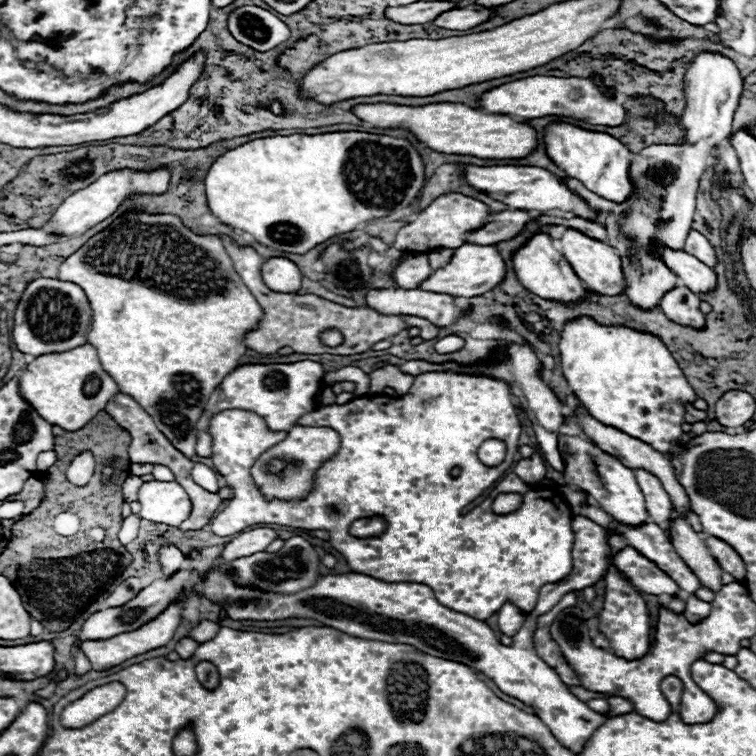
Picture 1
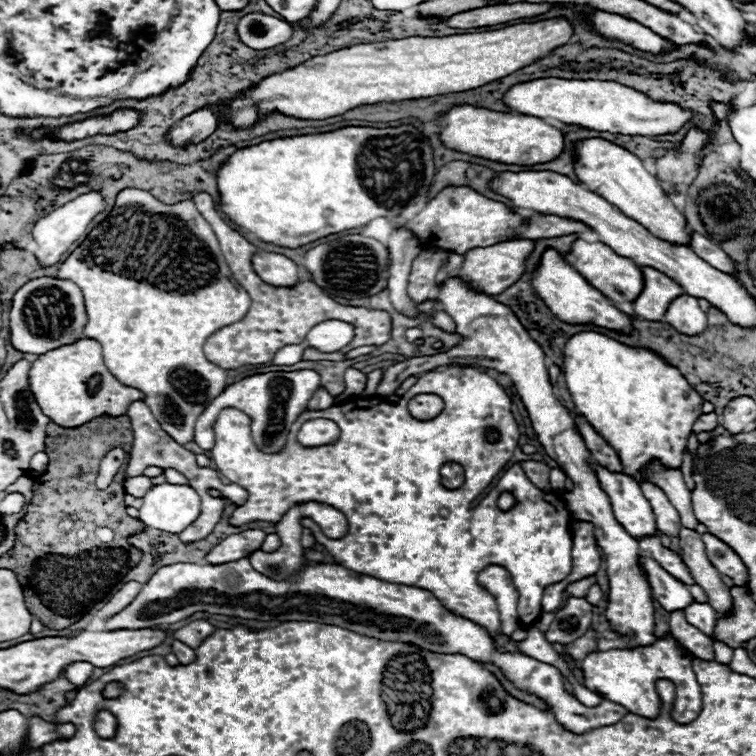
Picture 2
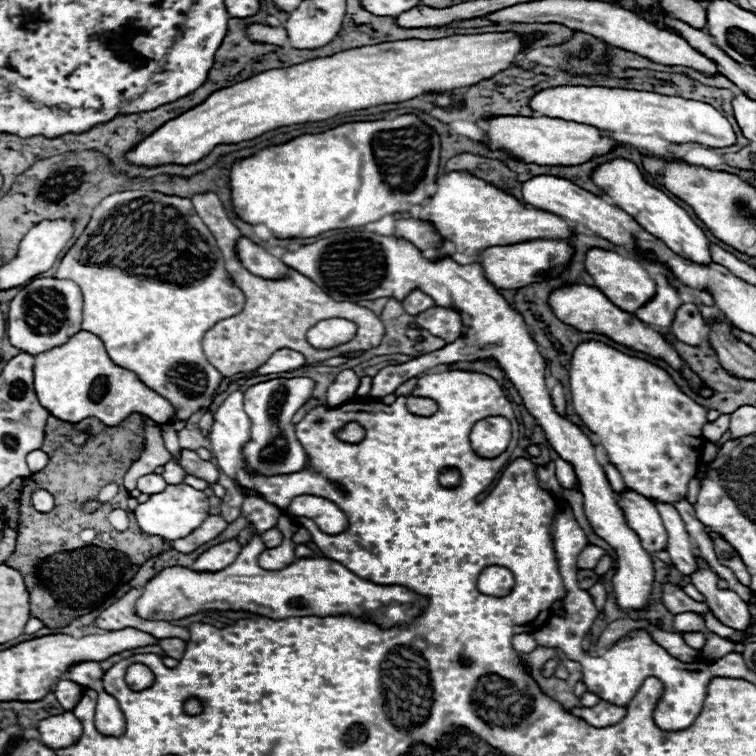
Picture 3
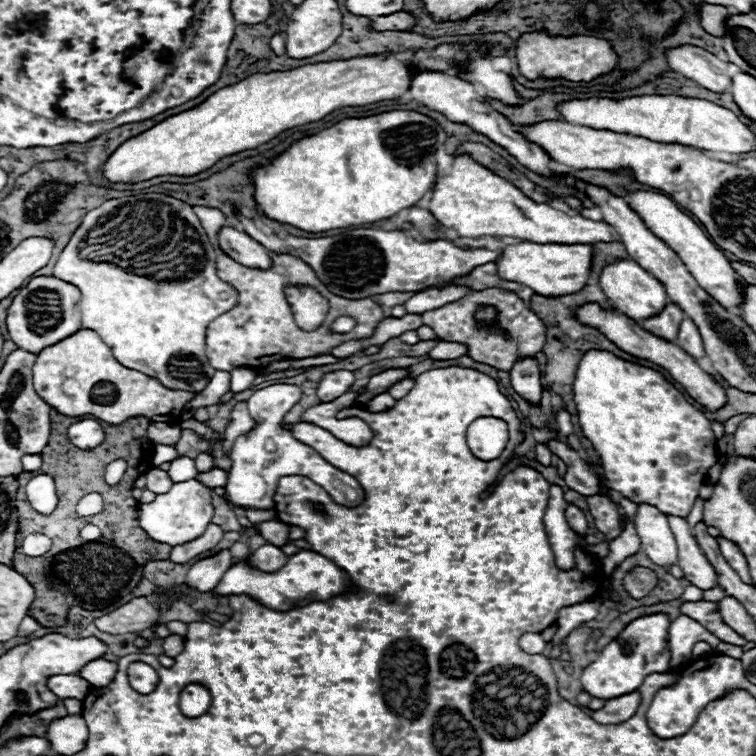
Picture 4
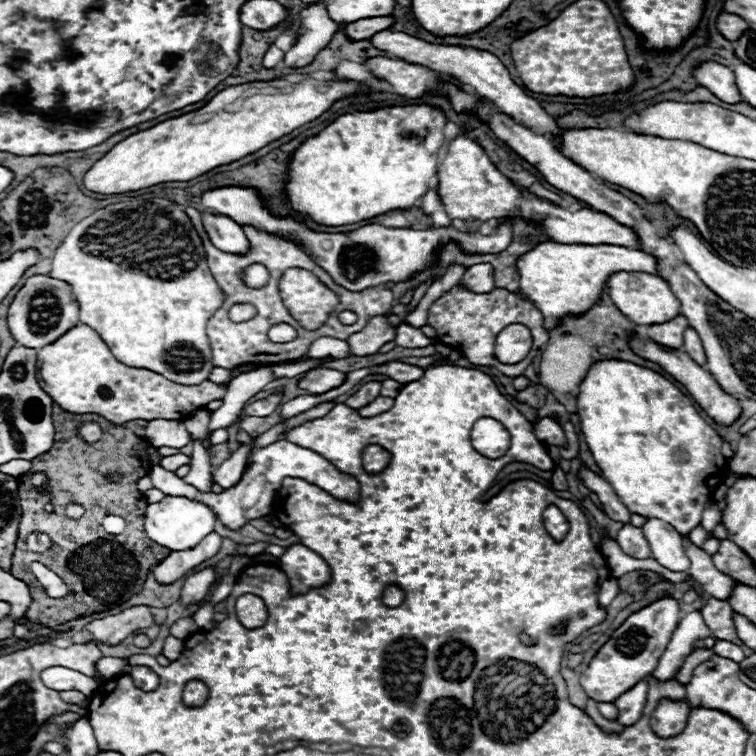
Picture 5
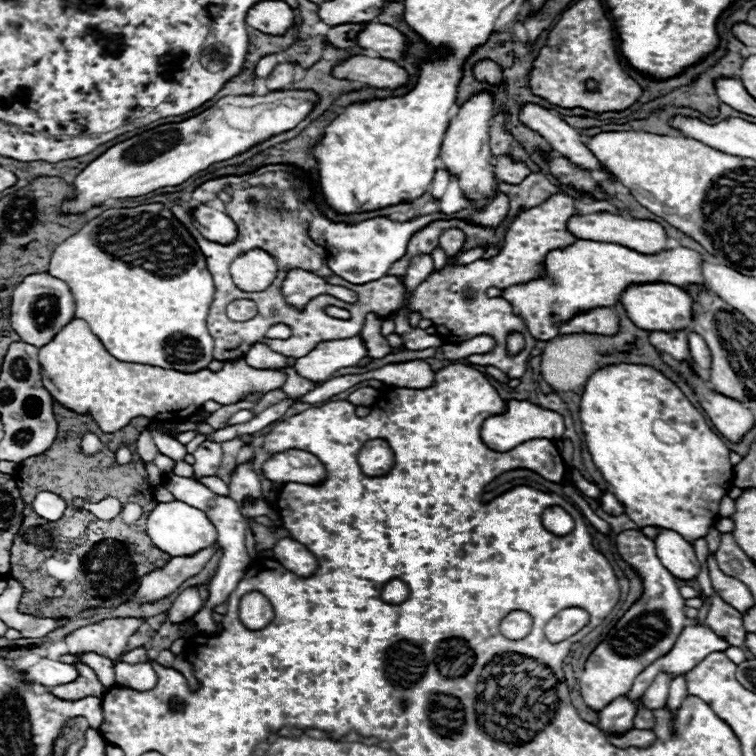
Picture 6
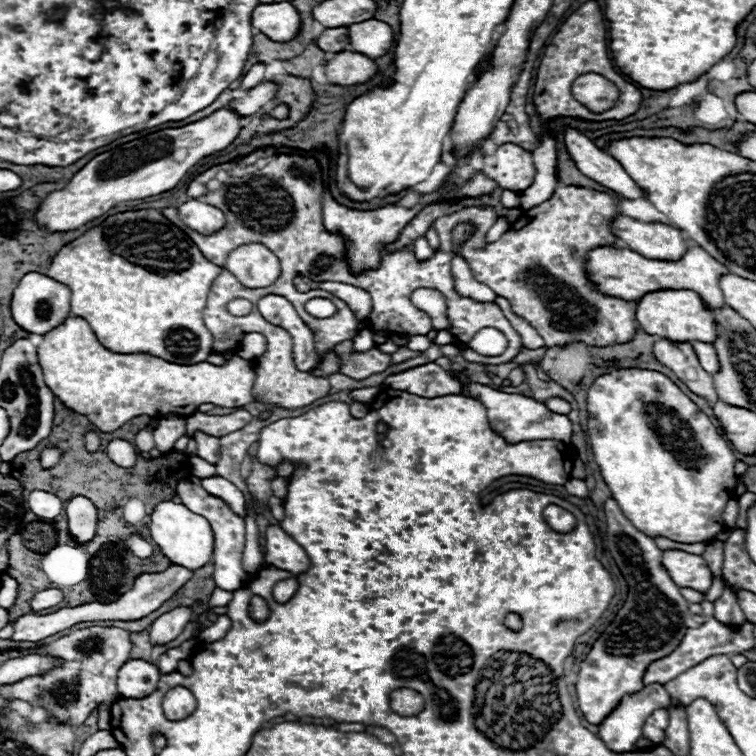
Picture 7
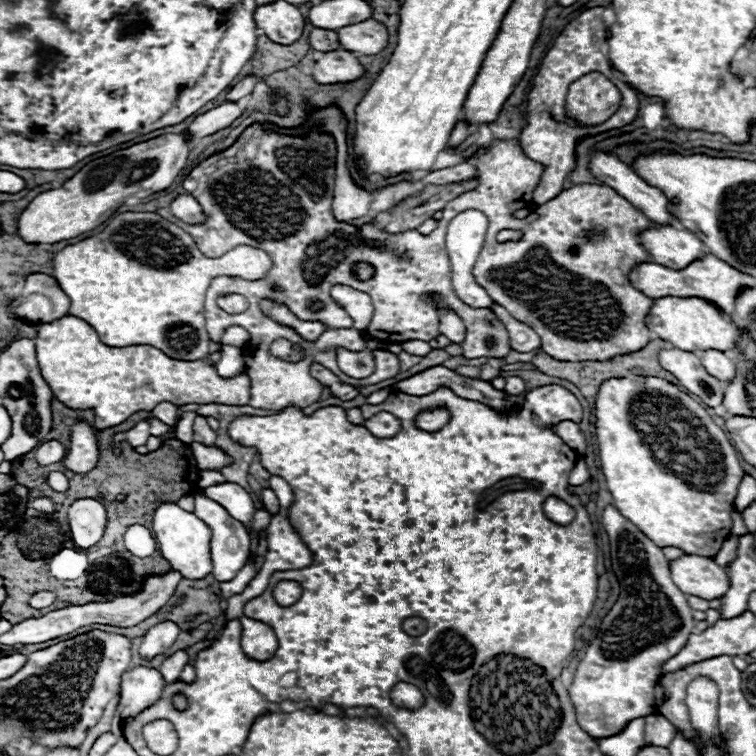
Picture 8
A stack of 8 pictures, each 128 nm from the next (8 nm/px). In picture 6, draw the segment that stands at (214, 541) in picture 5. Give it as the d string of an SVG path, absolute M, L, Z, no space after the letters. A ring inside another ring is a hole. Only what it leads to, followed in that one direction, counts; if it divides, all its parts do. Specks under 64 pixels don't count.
M214 544L212 548L208 548L200 554L194 554L192 558L172 558L168 562L168 566L164 566L160 570L154 570L152 574L146 574L140 580L140 586L138 586L136 594L132 596L132 600L138 602L138 604L146 604L146 602L152 604L152 602L158 602L158 600L166 598L184 580L196 576L216 550L218 550L218 544Z

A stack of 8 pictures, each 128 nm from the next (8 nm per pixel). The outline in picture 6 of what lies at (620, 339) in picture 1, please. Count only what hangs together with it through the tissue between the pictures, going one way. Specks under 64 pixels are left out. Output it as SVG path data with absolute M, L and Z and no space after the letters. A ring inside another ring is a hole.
M606 366L604 370L592 374L592 378L586 382L580 400L580 420L586 434L586 446L596 468L612 486L612 494L622 502L628 518L636 526L674 530L688 542L704 538L708 534L710 526L720 518L720 500L734 484L734 466L728 458L728 446L712 432L712 428L706 424L706 418L692 406L692 402L672 380L668 380L660 370L652 366ZM664 428L670 430L672 444L664 444L664 434L668 434Z

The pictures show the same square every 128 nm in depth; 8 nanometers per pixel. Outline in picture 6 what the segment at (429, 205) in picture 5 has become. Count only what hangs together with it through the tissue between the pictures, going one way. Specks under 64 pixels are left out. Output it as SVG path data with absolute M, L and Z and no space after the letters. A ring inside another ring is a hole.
M438 168L436 170L436 174L434 174L434 180L432 180L432 196L434 198L440 198L444 192L446 192L446 188L448 188L448 182L450 182L450 172L448 170L444 170L444 168Z

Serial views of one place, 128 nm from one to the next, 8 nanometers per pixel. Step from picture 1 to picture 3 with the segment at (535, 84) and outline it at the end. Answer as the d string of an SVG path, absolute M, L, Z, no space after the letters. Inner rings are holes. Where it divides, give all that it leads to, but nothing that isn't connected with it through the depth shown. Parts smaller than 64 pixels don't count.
M558 86L542 90L530 102L530 106L550 118L572 120L578 124L596 126L610 132L630 132L630 134L658 134L664 140L676 144L704 144L708 148L726 148L736 144L736 132L732 124L718 112L714 106L700 100L684 100L680 96L662 96L656 92L640 90L620 90L620 88L602 88L602 86Z

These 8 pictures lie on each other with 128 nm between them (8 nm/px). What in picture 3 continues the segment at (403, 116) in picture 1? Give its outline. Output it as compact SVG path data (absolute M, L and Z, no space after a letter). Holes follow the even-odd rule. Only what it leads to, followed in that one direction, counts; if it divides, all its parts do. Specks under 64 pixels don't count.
M490 118L488 132L490 148L508 148L514 154L522 156L528 164L540 166L576 166L584 164L592 158L600 158L610 154L616 148L616 138L608 134L600 134L598 128L566 122L558 118Z

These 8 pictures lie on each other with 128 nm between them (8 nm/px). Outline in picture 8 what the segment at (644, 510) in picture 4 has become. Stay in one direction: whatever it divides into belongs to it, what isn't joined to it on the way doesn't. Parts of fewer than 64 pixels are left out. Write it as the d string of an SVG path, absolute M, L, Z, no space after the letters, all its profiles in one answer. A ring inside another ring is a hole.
M682 554L678 560L670 562L670 570L672 580L684 594L704 600L718 600L730 588L726 570L712 558Z

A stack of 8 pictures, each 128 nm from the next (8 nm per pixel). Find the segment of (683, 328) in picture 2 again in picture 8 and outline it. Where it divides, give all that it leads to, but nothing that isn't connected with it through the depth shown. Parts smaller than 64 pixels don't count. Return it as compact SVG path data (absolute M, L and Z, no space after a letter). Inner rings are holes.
M706 350L706 352L702 352L702 362L704 362L704 368L708 370L708 374L720 378L722 382L732 382L736 376L734 360L724 352Z

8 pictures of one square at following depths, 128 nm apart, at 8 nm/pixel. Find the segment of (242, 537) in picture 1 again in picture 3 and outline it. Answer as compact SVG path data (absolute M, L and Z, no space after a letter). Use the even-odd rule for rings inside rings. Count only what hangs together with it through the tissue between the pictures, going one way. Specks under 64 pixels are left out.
M236 538L222 542L218 546L212 546L202 556L198 556L198 560L192 564L192 570L194 572L220 572L236 560L240 550L242 546L238 544Z

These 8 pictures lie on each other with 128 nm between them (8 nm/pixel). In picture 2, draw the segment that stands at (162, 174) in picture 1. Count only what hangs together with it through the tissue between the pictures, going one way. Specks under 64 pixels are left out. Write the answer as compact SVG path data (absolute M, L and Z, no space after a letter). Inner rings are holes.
M98 192L92 194L82 194L80 198L74 198L72 202L64 204L62 208L50 212L48 216L40 218L34 228L32 228L32 242L34 242L34 256L38 260L40 266L52 266L60 260L60 256L70 248L70 244L74 244L88 228L88 222L94 218L94 214L98 214L100 210L104 210L104 200Z

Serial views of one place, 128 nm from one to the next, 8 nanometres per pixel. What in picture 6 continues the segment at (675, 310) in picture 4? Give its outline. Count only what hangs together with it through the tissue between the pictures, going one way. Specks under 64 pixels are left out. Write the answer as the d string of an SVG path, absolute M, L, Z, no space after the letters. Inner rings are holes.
M650 332L650 342L658 352L668 354L672 360L694 364L688 350L688 332Z

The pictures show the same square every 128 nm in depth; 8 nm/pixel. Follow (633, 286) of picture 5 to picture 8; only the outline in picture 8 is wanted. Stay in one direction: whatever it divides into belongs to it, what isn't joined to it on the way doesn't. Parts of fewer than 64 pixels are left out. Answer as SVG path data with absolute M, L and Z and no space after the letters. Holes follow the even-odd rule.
M658 298L648 312L646 326L658 334L658 338L674 344L680 350L696 352L702 350L720 350L720 352L732 352L738 348L740 338L748 332L746 326L738 324L730 314L724 314L720 308L716 308L712 302L706 302L702 298Z

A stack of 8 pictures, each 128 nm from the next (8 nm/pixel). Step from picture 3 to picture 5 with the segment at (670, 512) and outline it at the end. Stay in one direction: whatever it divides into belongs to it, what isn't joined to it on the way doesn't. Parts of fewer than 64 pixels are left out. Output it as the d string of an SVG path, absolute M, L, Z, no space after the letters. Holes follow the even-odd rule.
M684 536L684 546L686 546L686 554L690 558L690 568L688 574L702 586L702 590L708 596L714 596L718 600L728 600L734 592L736 580L722 574L720 570L716 570L716 566L712 564L712 556L706 554L702 548L690 544L690 540Z

